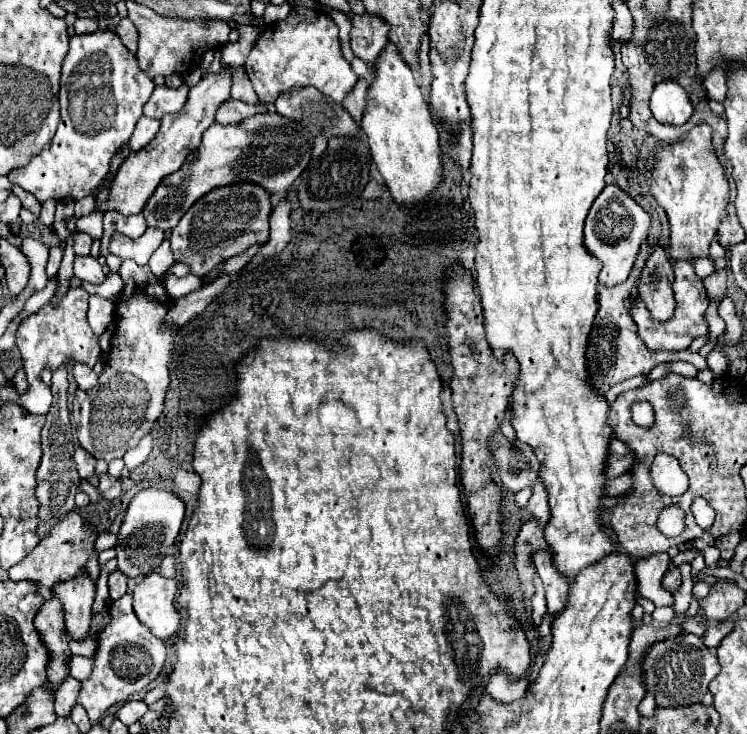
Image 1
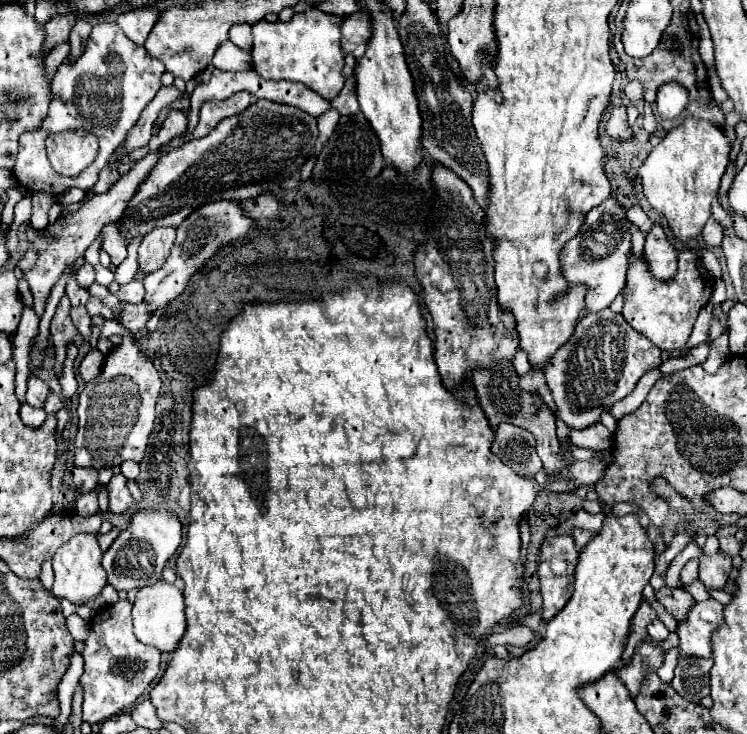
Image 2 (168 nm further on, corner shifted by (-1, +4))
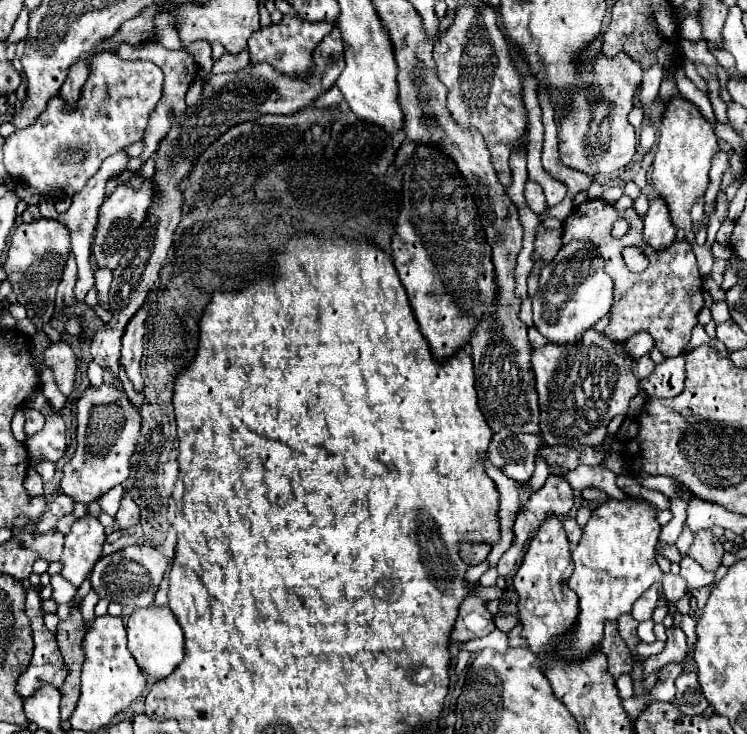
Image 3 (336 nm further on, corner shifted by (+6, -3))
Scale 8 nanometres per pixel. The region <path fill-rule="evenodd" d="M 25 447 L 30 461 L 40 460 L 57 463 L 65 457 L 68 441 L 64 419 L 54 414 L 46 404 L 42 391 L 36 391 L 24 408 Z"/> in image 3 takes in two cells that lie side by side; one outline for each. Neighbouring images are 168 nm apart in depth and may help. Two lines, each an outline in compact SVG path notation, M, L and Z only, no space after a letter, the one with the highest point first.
M36 391L32 398L28 398L26 408L32 408L43 413L46 421L41 431L28 437L25 441L25 447L29 453L30 461L40 460L57 463L65 457L68 441L66 440L67 428L64 419L59 414L54 414L46 404L46 399L42 391Z
M24 408L24 415L25 415L25 423L24 423L24 430L25 435L31 437L41 431L41 428L45 425L45 417L43 413L40 411L32 408Z

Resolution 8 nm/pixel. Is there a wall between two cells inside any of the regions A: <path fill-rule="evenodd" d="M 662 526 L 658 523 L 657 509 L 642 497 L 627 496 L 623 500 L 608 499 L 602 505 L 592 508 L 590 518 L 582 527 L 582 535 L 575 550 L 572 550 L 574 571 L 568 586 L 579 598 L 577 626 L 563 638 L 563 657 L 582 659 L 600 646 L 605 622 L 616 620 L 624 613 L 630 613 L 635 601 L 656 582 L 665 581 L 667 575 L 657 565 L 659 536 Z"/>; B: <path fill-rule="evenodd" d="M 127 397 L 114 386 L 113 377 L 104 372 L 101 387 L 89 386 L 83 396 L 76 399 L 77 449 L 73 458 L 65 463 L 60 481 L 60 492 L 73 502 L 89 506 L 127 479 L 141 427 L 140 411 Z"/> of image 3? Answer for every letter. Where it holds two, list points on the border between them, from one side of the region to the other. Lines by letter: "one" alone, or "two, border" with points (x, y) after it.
A: one
B: one

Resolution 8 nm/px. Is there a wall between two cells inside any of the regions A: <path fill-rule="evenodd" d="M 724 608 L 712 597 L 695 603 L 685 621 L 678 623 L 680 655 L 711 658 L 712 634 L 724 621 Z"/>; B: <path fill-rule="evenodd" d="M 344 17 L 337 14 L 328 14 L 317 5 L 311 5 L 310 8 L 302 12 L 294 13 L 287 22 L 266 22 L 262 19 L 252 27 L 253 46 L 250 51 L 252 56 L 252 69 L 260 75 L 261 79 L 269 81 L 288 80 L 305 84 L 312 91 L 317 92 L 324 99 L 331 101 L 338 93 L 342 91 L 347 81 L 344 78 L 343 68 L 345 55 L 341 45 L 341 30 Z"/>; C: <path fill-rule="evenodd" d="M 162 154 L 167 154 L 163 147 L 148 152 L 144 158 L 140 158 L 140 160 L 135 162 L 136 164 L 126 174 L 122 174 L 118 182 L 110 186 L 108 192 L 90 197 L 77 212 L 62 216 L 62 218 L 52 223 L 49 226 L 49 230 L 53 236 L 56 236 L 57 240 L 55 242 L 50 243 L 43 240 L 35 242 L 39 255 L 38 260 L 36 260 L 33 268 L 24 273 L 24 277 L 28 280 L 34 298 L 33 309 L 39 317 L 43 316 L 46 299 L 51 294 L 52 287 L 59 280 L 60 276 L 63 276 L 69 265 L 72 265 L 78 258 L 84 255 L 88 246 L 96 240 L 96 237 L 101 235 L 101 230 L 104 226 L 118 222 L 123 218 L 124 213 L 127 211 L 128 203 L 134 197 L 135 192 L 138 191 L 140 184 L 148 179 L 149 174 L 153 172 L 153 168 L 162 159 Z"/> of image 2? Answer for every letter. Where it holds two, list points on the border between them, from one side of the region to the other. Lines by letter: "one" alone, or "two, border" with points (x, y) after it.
A: one
B: one
C: one

